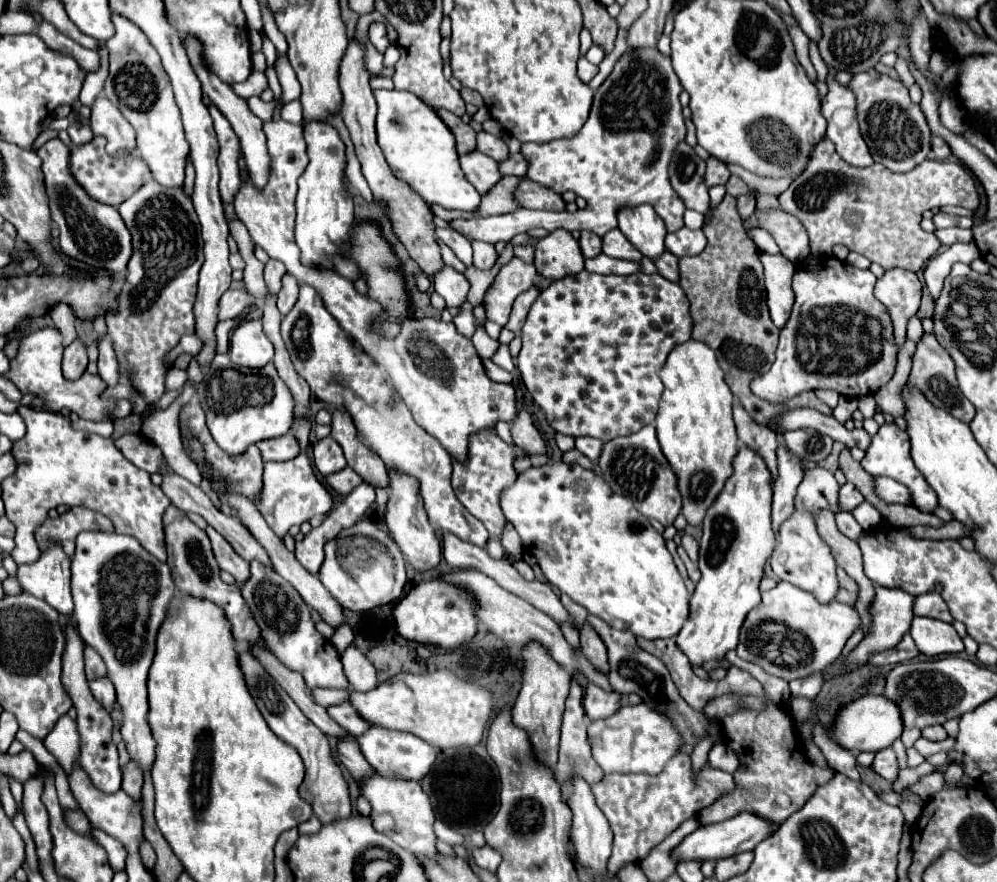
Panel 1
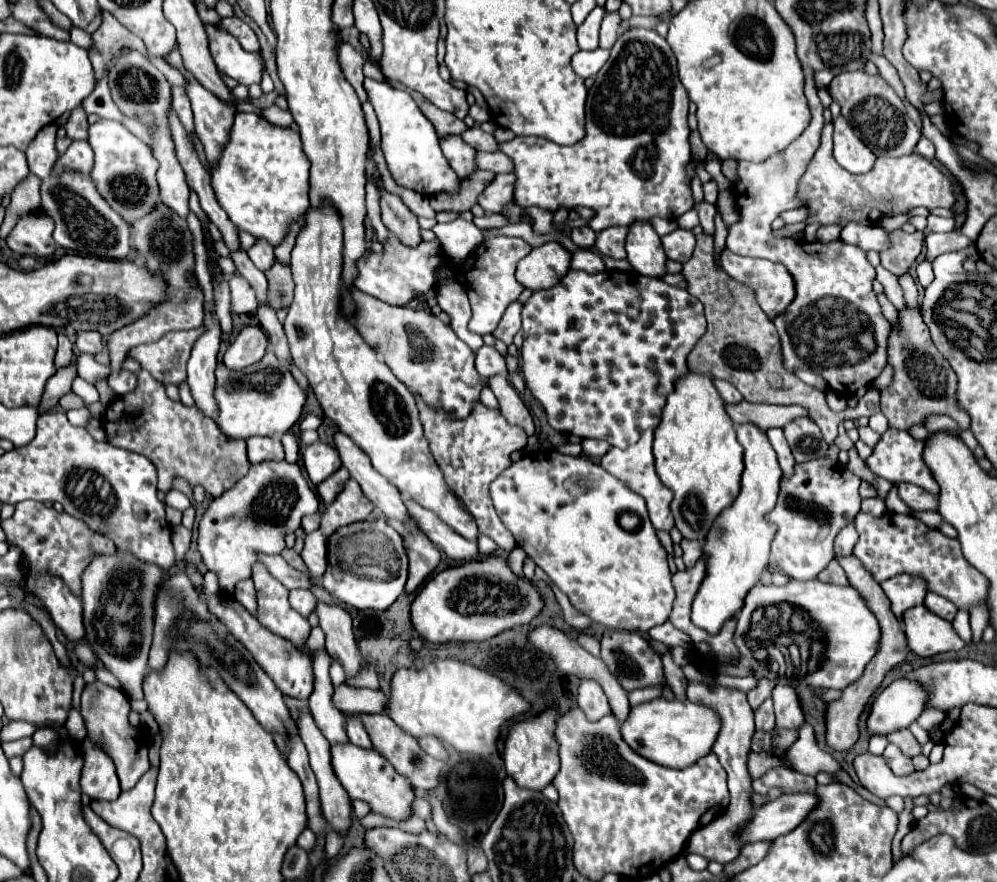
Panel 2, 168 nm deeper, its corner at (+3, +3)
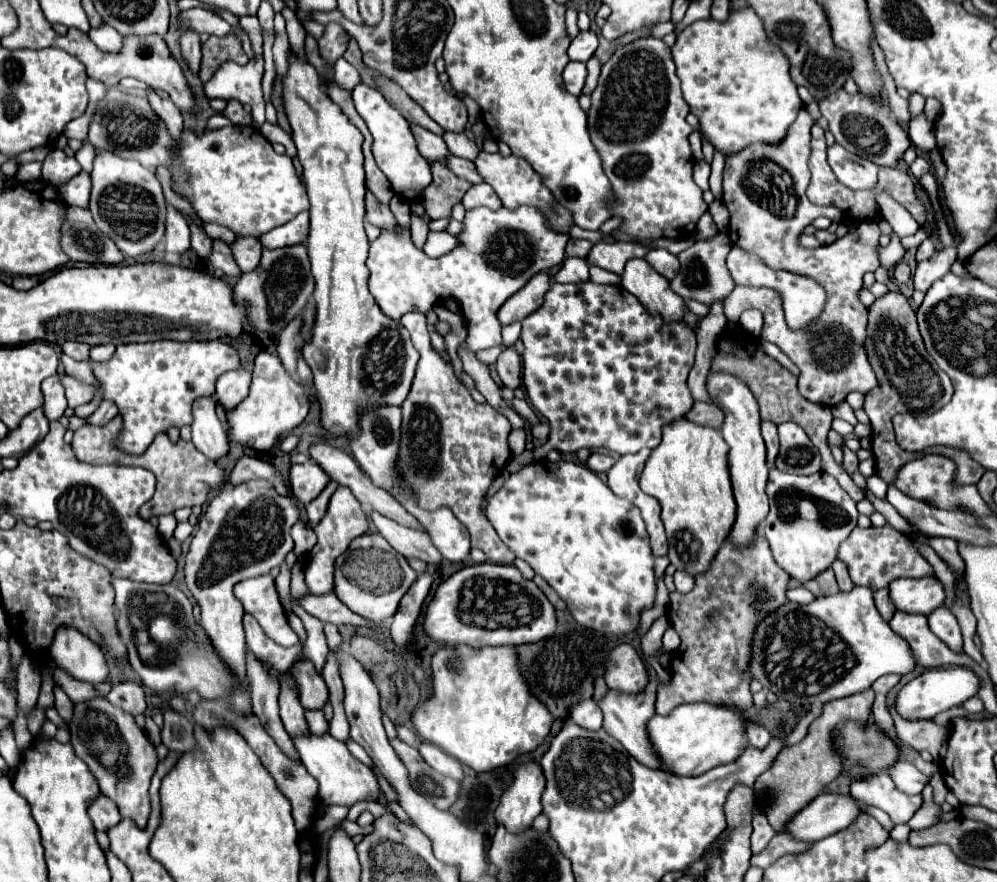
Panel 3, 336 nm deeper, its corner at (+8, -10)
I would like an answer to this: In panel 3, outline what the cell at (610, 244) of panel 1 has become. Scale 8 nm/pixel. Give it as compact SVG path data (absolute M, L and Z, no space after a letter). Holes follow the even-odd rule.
M601 241L597 245L593 245L593 249L587 255L587 263L601 267L605 271L611 271L615 275L621 275L625 269L625 263L629 259L635 257L645 257L647 255L647 247L639 245L639 243L623 243L623 241Z

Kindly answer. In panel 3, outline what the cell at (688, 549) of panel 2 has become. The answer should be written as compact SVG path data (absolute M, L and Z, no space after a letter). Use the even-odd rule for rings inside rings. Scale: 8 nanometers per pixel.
M677 571L673 577L675 577L675 587L679 593L689 593L693 589L695 579L691 579L691 575L683 575L683 571Z

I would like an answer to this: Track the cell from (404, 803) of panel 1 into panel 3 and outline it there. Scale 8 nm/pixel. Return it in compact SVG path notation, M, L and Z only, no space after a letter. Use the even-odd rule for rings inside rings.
M329 733L323 735L297 735L293 737L295 751L299 753L303 765L307 771L319 781L319 799L323 799L325 805L355 805L357 801L375 801L379 793L379 783L373 775L373 771L357 761L343 741L333 739Z

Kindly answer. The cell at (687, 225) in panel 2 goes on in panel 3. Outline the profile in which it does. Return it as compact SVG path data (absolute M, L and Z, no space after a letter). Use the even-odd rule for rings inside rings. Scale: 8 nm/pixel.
M697 161L697 163L695 163L693 179L695 179L695 183L697 183L703 191L709 189L709 171L711 171L711 165L709 165L709 163L705 163L705 161Z

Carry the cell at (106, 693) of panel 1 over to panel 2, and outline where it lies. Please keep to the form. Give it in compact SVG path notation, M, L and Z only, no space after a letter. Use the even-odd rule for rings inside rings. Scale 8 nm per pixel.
M92 682L82 692L80 712L86 720L88 738L92 738L94 742L104 746L108 750L108 754L112 756L122 790L132 788L144 776L144 772L150 770L150 764L148 764L148 746L140 742L138 730L128 724L130 702L124 696L124 692L118 690L118 688L112 688L108 684L102 684L102 682Z

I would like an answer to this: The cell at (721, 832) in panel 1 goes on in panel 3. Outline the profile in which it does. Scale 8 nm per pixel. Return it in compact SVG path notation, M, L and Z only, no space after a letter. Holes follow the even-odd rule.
M821 793L787 825L787 833L797 839L823 839L849 827L863 813L863 805L851 795Z

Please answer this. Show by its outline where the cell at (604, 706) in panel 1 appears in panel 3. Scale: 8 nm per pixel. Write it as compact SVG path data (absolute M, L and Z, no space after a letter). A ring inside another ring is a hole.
M587 699L583 703L577 703L571 709L571 719L589 731L599 731L603 727L603 713L599 709L599 705L593 699Z

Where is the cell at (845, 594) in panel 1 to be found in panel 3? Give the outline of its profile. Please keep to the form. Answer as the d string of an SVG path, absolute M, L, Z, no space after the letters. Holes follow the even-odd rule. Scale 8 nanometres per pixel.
M831 569L821 571L817 577L809 579L805 583L805 589L809 589L811 593L815 593L817 597L825 597L825 595L835 595L839 591L837 583L835 583L835 575Z

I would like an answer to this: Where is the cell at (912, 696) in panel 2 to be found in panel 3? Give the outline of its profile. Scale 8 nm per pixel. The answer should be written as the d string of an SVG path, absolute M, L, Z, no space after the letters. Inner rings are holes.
M939 667L939 669L927 669L923 675L907 683L899 697L897 697L897 707L899 715L905 719L933 719L937 713L947 711L951 707L963 705L967 699L975 697L981 687L979 675L969 669L969 667Z

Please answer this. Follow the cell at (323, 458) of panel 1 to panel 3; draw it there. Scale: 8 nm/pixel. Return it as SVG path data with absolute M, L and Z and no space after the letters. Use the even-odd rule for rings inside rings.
M307 461L303 465L291 465L289 483L291 483L293 497L299 503L307 505L325 489L329 479L327 479L327 475L323 475L323 469L319 465Z

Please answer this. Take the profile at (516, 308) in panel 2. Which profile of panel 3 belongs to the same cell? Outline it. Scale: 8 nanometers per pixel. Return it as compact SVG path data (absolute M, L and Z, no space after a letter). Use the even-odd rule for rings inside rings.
M507 349L499 355L497 363L497 373L501 377L501 381L505 383L505 387L509 387L511 391L521 387L521 357L517 355L515 349Z

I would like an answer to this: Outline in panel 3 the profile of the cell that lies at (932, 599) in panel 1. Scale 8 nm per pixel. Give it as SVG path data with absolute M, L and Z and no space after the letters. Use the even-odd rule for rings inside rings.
M939 607L929 615L929 627L951 651L963 653L961 629L957 625L957 619L951 615L947 607Z

